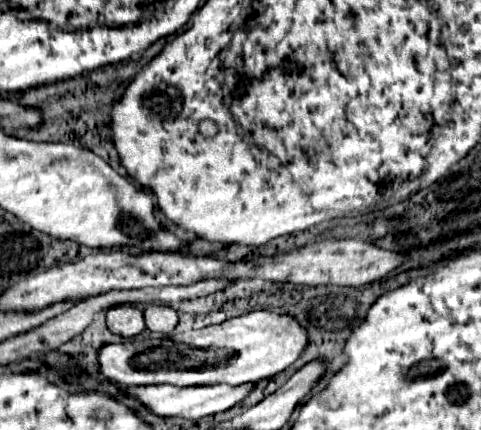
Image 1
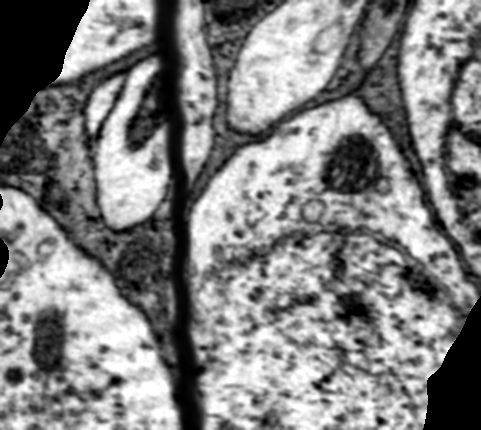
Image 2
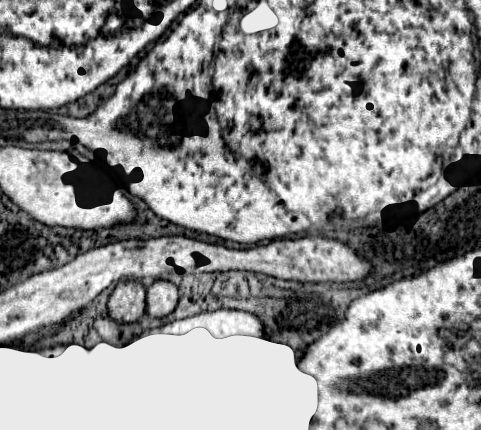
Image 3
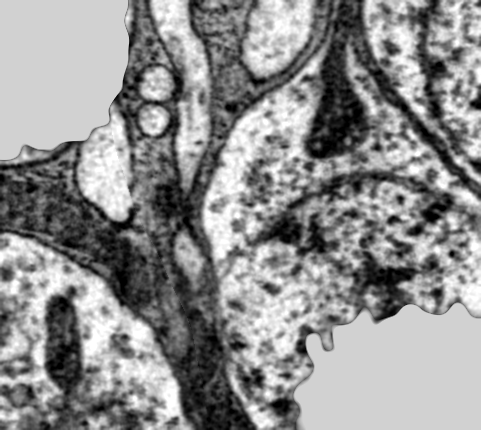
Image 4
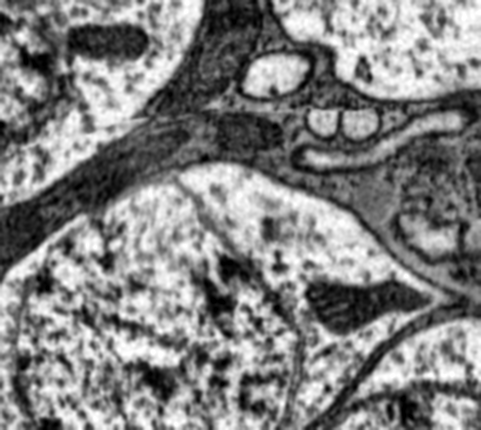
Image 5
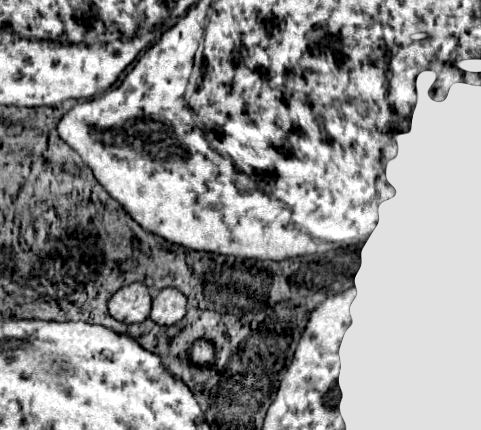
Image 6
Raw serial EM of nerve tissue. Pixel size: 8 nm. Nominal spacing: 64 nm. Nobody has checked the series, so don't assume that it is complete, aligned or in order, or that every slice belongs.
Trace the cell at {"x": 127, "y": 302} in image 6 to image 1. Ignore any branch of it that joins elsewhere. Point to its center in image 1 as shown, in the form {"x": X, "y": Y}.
{"x": 126, "y": 321}

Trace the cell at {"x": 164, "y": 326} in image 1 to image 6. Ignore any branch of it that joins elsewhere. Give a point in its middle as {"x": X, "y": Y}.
{"x": 169, "y": 306}

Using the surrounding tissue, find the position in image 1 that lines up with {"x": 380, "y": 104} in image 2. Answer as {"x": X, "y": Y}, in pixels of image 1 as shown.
{"x": 98, "y": 96}

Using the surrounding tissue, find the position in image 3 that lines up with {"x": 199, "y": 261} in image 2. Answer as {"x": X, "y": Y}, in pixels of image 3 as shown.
{"x": 283, "y": 218}

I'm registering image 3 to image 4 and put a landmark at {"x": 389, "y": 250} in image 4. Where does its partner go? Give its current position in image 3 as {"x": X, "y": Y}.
{"x": 274, "y": 56}

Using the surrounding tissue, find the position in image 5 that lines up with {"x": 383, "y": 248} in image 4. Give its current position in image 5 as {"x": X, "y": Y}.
{"x": 219, "y": 368}

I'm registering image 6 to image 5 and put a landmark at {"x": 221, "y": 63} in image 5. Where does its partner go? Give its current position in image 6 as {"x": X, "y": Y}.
{"x": 248, "y": 379}

